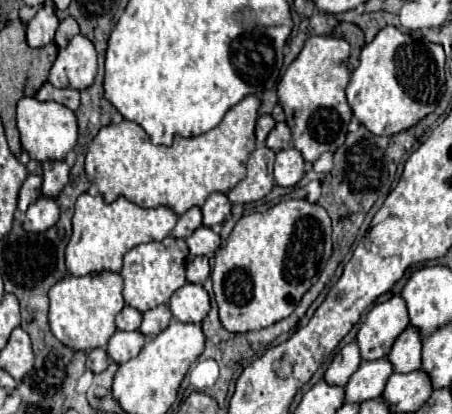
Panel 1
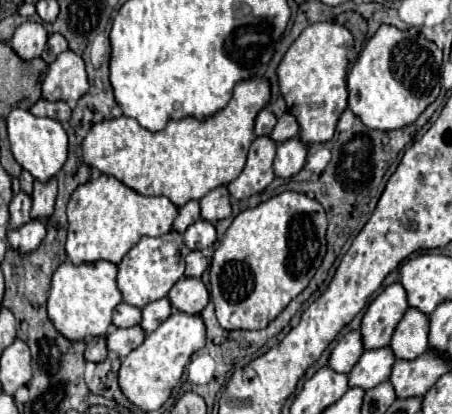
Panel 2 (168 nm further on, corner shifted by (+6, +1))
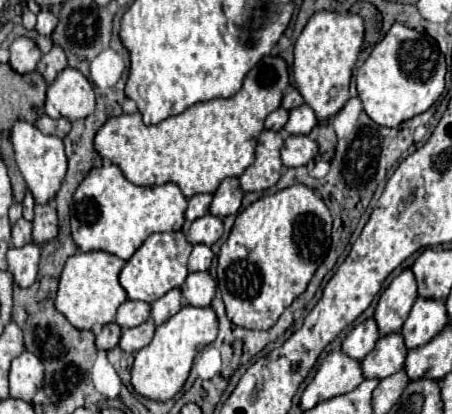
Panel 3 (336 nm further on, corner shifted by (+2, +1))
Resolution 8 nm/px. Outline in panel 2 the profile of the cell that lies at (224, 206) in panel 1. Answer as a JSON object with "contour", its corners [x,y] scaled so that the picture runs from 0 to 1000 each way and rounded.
{"contour":[[[485,449],[467,464],[458,464],[445,483],[445,527],[458,536],[485,536],[502,522],[511,522],[511,488],[507,488],[507,464],[502,449]]]}

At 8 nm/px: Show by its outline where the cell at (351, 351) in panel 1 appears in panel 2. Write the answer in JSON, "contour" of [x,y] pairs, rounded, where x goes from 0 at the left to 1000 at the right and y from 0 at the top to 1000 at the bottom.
{"contour":[[[790,797],[768,802],[737,841],[728,865],[728,889],[750,903],[768,903],[785,884],[785,874],[799,865],[799,855],[803,855],[799,807]]]}

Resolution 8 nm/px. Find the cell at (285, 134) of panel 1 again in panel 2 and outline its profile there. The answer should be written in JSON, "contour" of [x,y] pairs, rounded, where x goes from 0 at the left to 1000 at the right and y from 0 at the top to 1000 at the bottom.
{"contour":[[[626,275],[626,280],[613,290],[613,300],[608,300],[604,319],[595,324],[595,333],[617,348],[617,343],[631,343],[631,338],[657,333],[657,324],[662,324],[662,304],[657,304],[653,285],[648,285],[644,275]]]}

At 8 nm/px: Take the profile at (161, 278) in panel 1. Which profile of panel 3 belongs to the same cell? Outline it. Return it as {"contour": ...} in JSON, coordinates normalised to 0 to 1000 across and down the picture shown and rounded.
{"contour":[[[400,556],[392,560],[352,560],[334,565],[316,594],[281,628],[277,647],[263,662],[263,681],[285,710],[285,725],[316,725],[338,734],[347,720],[369,710],[374,700],[400,691],[414,671],[414,623],[423,614],[427,594],[414,585],[409,565]]]}

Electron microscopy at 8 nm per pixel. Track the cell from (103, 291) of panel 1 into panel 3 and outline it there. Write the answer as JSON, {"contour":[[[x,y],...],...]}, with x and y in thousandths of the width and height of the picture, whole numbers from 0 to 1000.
{"contour":[[[215,604],[166,614],[144,633],[131,700],[122,720],[122,744],[175,797],[201,797],[206,787],[241,783],[254,773],[259,744],[281,725],[281,705],[263,686],[263,657],[277,643],[277,628]]]}

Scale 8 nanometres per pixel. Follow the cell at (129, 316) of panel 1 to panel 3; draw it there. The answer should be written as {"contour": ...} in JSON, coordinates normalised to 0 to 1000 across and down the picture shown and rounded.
{"contour":[[[281,725],[263,739],[259,749],[259,783],[281,797],[281,792],[299,792],[308,783],[316,783],[321,773],[330,773],[334,763],[334,739],[321,729],[299,729],[299,725]]]}

